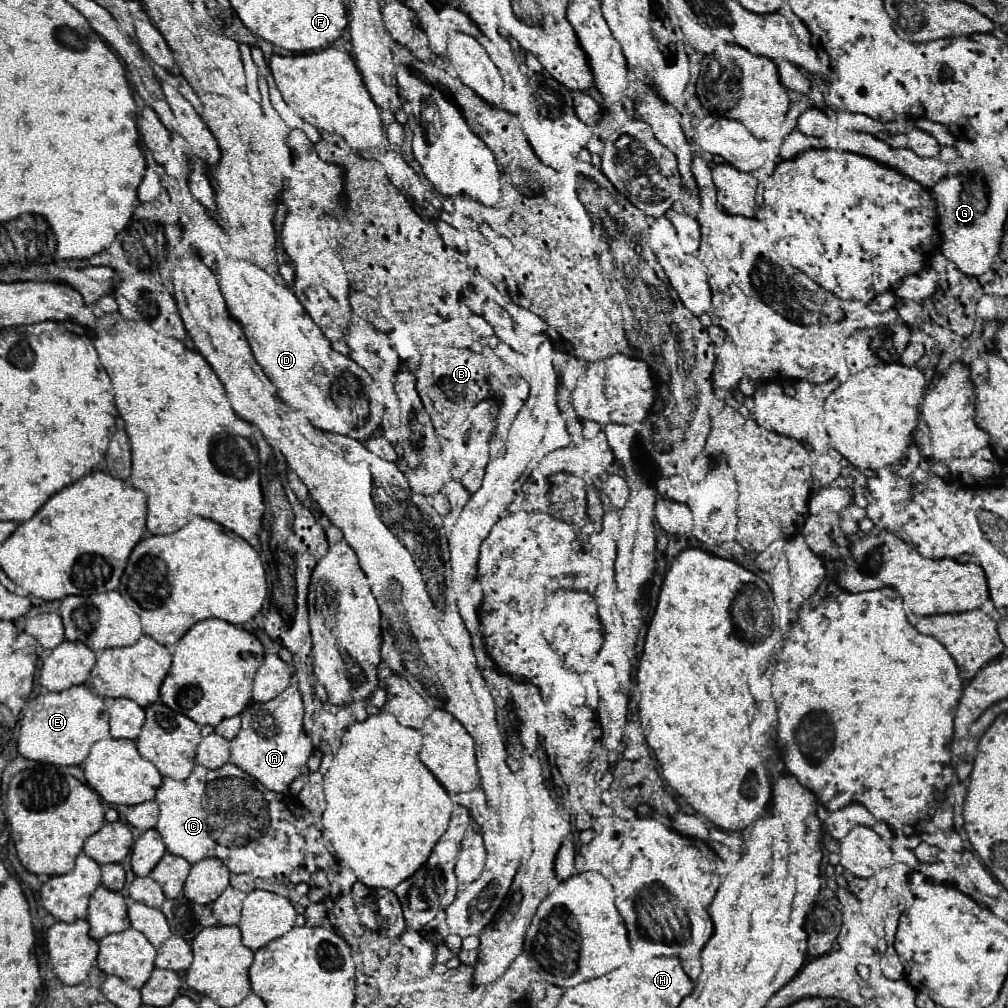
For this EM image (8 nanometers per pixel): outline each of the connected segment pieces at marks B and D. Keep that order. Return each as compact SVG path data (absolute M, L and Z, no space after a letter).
M431 346L421 356L415 376L417 376L417 392L421 396L421 402L431 416L435 432L443 440L447 440L449 434L467 420L467 414L471 406L477 404L477 400L485 400L489 384L487 380L489 370L481 354L475 354L471 350L445 348L445 346Z
M227 258L213 266L229 314L241 324L257 364L271 378L277 396L301 412L317 430L369 438L385 416L383 392L349 356L333 350L331 342L313 324L301 302L283 284L273 282L257 266Z

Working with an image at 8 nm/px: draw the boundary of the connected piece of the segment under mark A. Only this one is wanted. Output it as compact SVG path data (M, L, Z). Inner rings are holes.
M285 688L277 698L269 702L249 700L239 714L241 730L229 742L231 762L245 770L249 776L265 784L273 792L283 792L307 766L313 750L311 738L303 732L303 702L297 688Z

